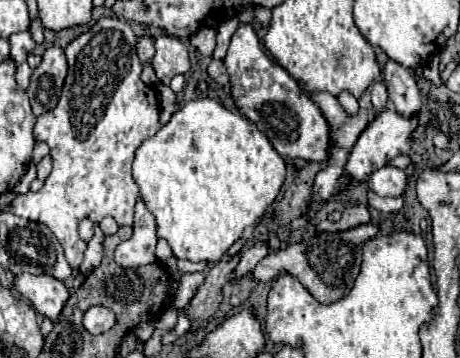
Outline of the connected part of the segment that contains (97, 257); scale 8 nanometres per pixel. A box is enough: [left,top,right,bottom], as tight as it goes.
[80,224,104,276]

